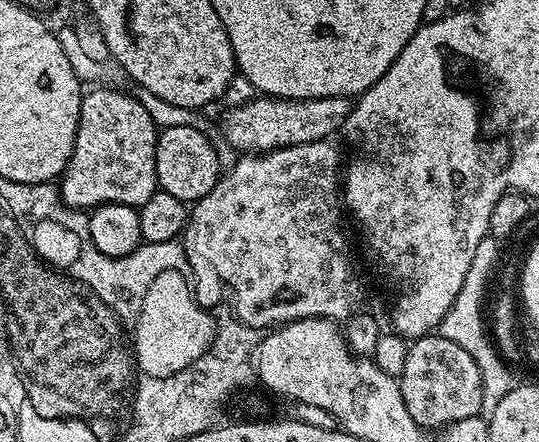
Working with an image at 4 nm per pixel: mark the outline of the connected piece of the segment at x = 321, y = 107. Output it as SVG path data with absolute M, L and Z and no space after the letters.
M258 95L239 107L229 109L221 121L221 133L225 141L241 155L260 155L283 147L330 140L333 132L344 126L347 115L353 110L354 102L348 97L324 97L323 99L287 99L286 97L266 97Z

